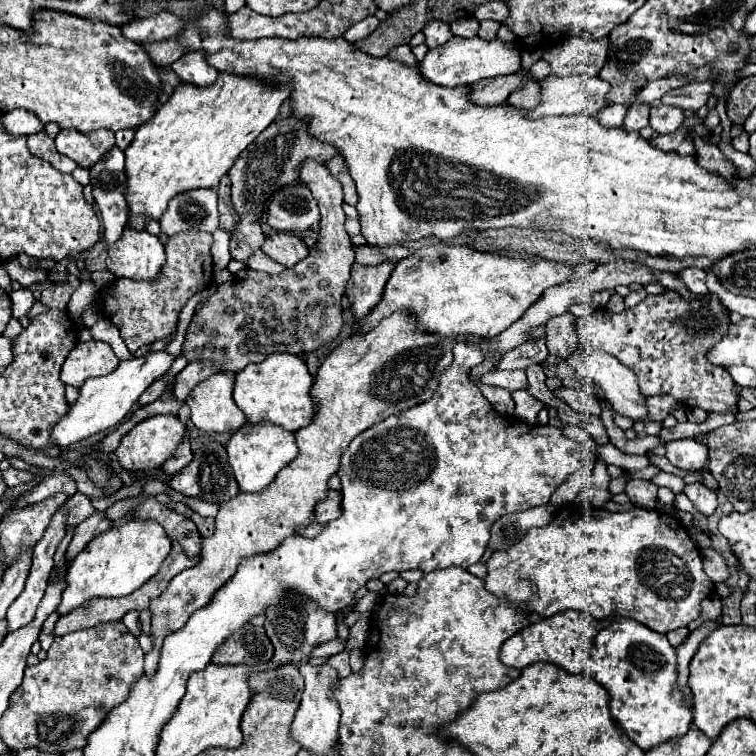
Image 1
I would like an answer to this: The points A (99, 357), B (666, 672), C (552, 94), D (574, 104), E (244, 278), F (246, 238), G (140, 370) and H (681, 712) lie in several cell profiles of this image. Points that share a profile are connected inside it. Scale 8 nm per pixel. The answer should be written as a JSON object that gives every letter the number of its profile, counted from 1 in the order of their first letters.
{"A":1,"B":2,"C":3,"D":3,"E":4,"F":5,"G":6,"H":2}

